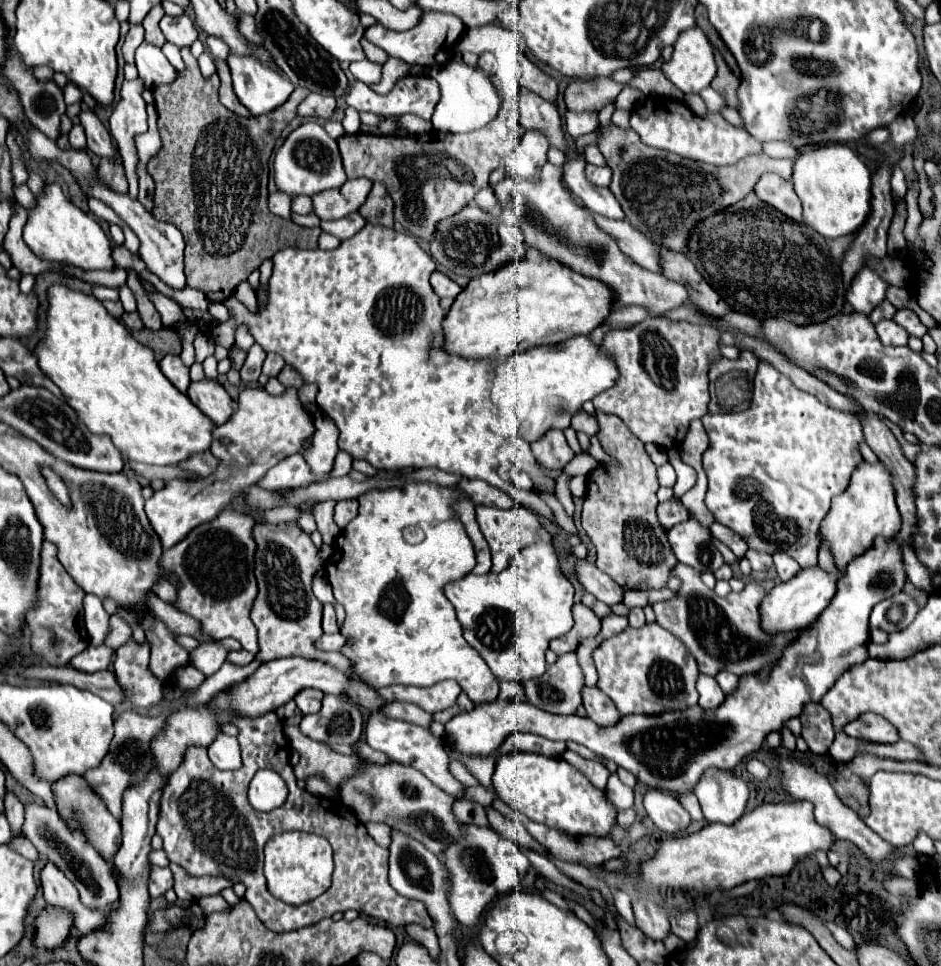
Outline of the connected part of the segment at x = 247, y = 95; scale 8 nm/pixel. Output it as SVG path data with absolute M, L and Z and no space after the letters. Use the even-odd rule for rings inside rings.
M229 57L233 89L251 115L263 115L283 105L295 89L287 77L267 69L251 57Z

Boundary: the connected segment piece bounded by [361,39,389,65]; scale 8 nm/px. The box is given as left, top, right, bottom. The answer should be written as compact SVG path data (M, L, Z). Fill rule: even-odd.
M361 39L361 45L363 45L363 51L365 51L367 59L371 59L371 61L375 61L375 63L381 63L381 65L389 59L389 55L387 55L383 49L379 49L377 45L369 43L367 39Z

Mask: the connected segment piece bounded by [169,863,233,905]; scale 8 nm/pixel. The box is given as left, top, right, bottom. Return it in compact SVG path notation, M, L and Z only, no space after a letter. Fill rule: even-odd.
M171 863L169 869L175 877L175 893L179 897L179 903L189 905L193 899L219 895L223 889L233 887L233 883L225 877L191 877L181 865Z

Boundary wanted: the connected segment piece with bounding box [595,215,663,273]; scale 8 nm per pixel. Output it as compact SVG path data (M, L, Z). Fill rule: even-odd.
M595 215L595 221L597 225L611 233L619 245L619 249L623 253L627 253L637 265L649 269L649 271L655 271L655 273L661 273L661 249L659 245L655 245L653 241L649 241L639 229L631 227L631 223L627 221L613 221L613 219L607 219L607 217L601 217L601 215Z

